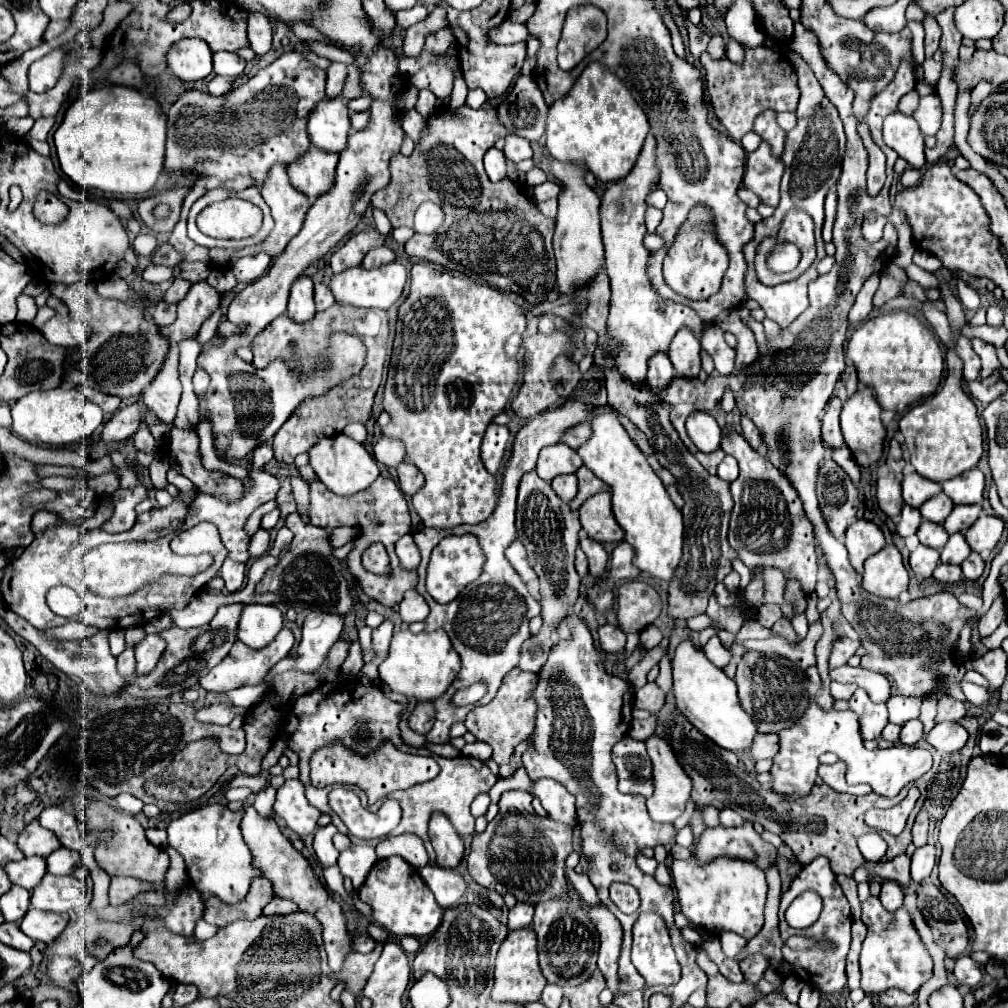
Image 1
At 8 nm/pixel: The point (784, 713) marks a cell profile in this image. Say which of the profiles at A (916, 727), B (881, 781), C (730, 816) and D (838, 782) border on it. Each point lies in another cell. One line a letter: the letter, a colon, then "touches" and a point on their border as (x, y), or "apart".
A: apart
B: touches (797, 719)
C: apart
D: apart

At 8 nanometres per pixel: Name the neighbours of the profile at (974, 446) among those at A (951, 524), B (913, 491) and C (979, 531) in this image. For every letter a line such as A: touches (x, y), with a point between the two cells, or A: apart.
A: apart
B: touches (926, 477)
C: apart

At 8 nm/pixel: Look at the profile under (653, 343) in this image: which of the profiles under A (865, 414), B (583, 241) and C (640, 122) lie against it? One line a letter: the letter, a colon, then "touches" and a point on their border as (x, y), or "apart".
A: apart
B: touches (601, 231)
C: touches (635, 163)

